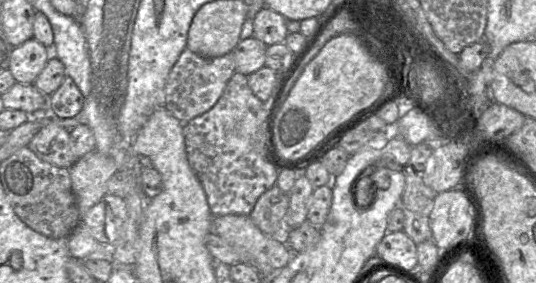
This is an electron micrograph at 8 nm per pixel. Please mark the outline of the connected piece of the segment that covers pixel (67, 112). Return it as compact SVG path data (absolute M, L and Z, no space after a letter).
M66 75L60 87L48 97L46 111L61 119L73 118L82 110L84 100L75 82Z

